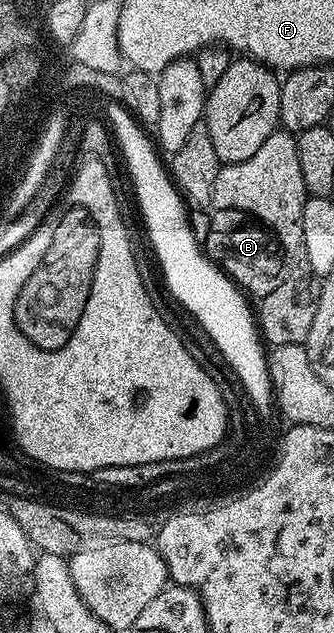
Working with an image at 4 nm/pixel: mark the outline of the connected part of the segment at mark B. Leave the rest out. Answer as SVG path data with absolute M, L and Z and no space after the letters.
M211 205L208 210L209 230L203 237L203 252L218 269L221 269L233 280L234 285L240 287L246 294L260 299L267 296L279 283L283 283L294 272L293 261L297 261L299 254L294 249L285 246L281 241L281 233L261 217L261 213L253 213L253 209L245 209L245 205Z

